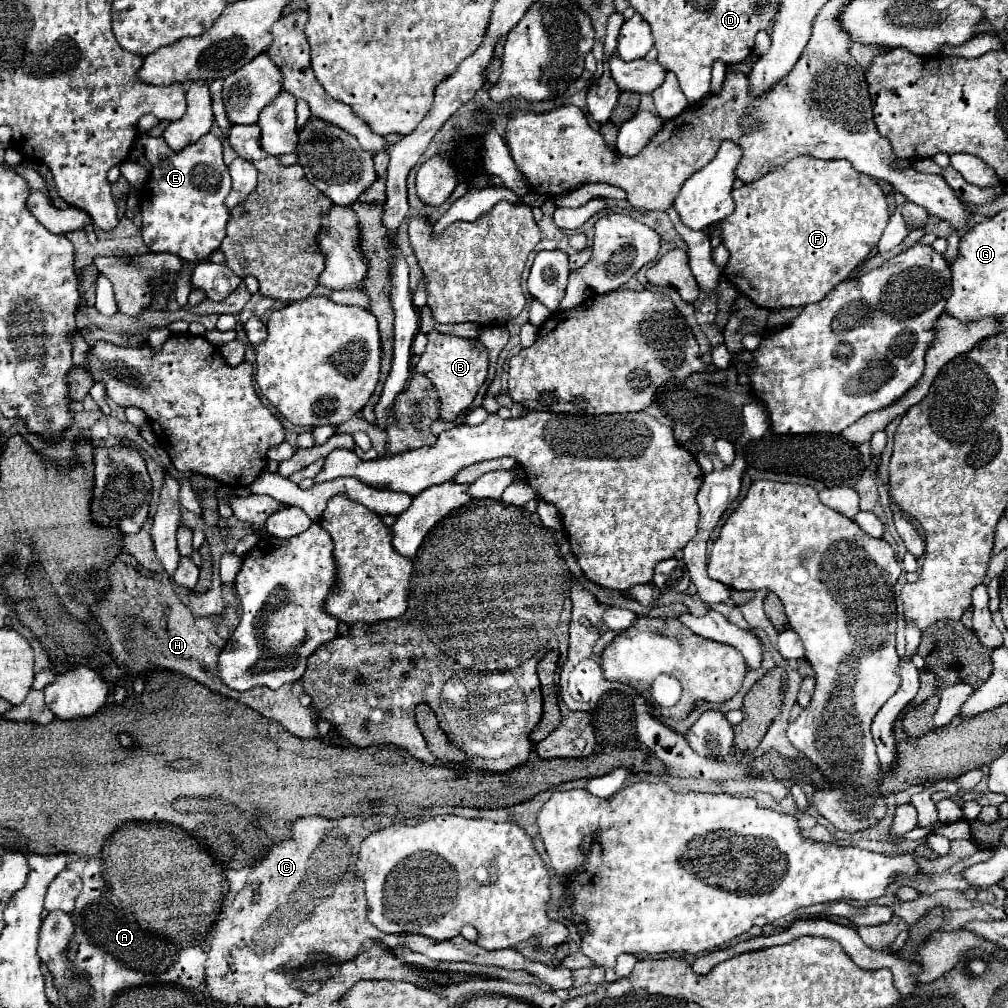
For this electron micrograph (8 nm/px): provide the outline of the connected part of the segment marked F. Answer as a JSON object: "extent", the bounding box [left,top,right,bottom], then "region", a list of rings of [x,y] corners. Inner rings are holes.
{"extent":[718,157,888,309],"region":[[[798,157],[792,159],[784,169],[776,169],[752,183],[746,183],[740,189],[732,191],[732,199],[736,203],[736,209],[730,217],[726,217],[724,221],[718,223],[718,227],[722,229],[722,243],[726,245],[726,249],[730,251],[730,265],[726,267],[726,277],[736,285],[736,289],[740,293],[744,293],[746,297],[750,297],[756,305],[766,307],[766,309],[784,309],[784,307],[804,307],[808,303],[818,303],[820,299],[826,297],[826,293],[836,287],[836,283],[844,281],[852,269],[856,269],[858,263],[862,263],[868,253],[878,245],[880,235],[886,229],[888,223],[888,205],[884,201],[884,193],[878,187],[876,179],[856,171],[848,161],[822,161],[822,159],[812,159],[812,157]]]}

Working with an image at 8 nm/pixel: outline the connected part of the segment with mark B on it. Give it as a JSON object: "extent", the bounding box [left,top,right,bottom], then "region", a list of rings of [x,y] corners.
{"extent":[416,329,488,421],"region":[[[436,329],[430,331],[426,337],[428,337],[428,345],[416,365],[416,371],[426,375],[438,391],[438,399],[440,399],[440,417],[438,419],[454,421],[460,413],[464,413],[472,407],[472,401],[474,401],[478,389],[486,381],[488,349],[480,343],[480,339],[474,339],[474,341],[462,339],[456,335],[440,333]]]}

